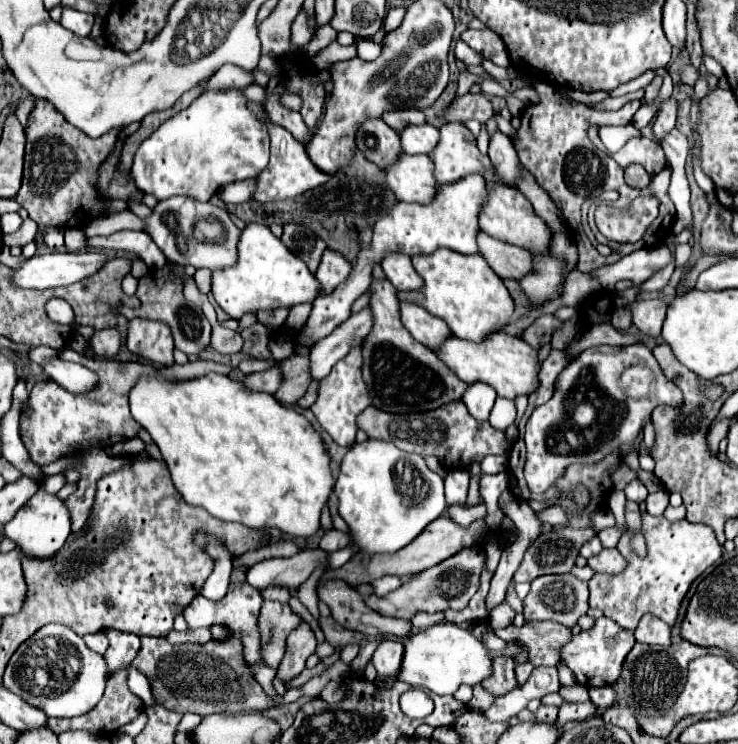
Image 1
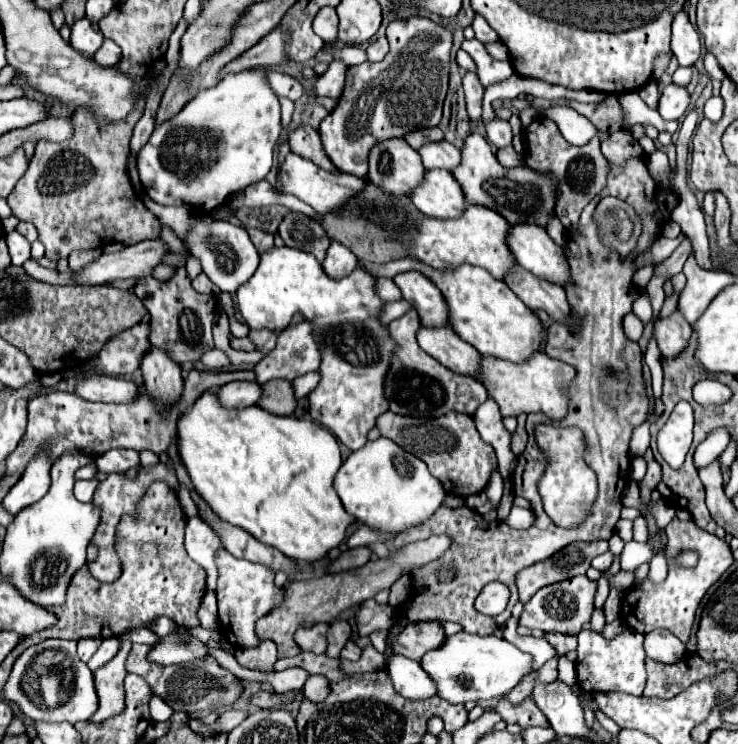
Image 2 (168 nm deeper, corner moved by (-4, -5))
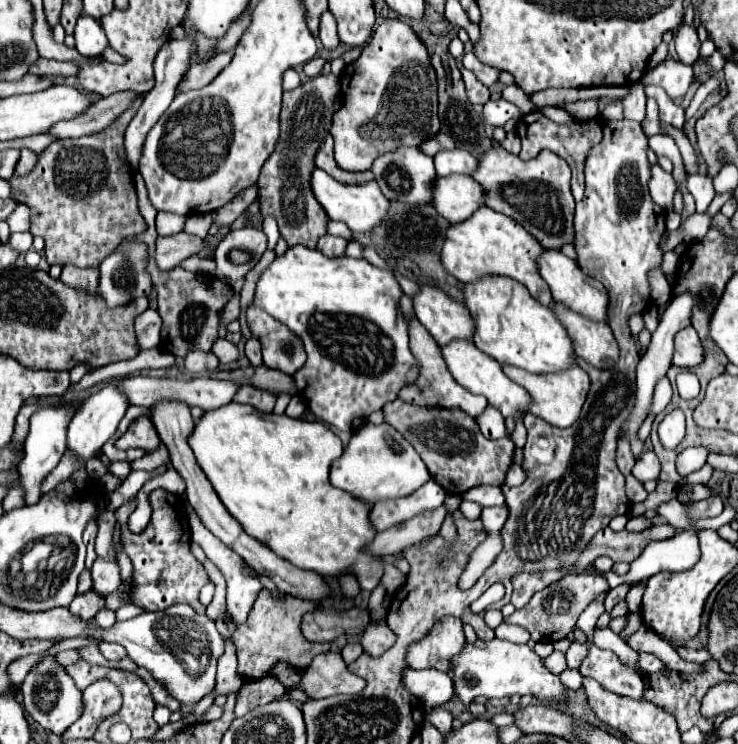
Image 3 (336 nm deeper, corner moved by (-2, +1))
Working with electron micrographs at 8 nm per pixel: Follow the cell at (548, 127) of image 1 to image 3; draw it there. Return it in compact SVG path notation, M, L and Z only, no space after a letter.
M533 112L533 114L527 114L521 118L523 120L523 126L519 130L519 136L521 136L521 142L523 142L523 148L521 148L521 154L519 158L525 160L525 158L535 158L541 150L551 150L559 156L563 156L567 160L567 164L571 166L573 170L573 178L571 178L571 192L573 192L573 198L575 202L579 202L583 198L583 166L585 166L585 160L587 160L587 154L593 146L597 146L601 142L601 126L599 122L587 122L587 124L575 124L575 126L559 126L555 122L551 122L549 118L545 118L541 112Z

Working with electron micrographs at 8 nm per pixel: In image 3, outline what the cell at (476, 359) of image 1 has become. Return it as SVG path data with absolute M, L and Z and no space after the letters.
M503 364L503 372L513 382L517 382L519 386L523 386L529 392L531 402L527 406L527 412L543 418L545 422L549 422L549 424L553 424L557 428L569 428L579 418L581 406L585 402L587 390L589 390L589 376L577 364L575 366L569 366L569 370L561 370L557 374L533 374L533 372L521 370L517 366Z

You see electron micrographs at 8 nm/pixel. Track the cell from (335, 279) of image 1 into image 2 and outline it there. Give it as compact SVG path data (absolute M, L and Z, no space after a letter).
M333 240L331 246L329 246L329 250L327 250L327 256L323 260L323 270L331 278L339 280L343 276L349 276L355 270L357 264L359 262L357 262L355 254L347 246L343 246L343 244L339 244L339 242Z

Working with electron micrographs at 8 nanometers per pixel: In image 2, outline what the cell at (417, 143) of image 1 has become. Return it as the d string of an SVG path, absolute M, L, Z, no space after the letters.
M429 142L419 150L421 158L423 158L423 166L427 170L431 168L443 168L443 170L453 170L459 166L461 162L461 150L455 148L449 142Z

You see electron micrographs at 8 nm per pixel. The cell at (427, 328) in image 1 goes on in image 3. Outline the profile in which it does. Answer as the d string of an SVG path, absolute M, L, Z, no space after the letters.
M451 340L449 344L441 346L441 354L443 354L443 360L449 368L449 372L453 374L453 378L465 386L467 390L471 390L473 394L483 394L491 406L495 406L503 416L517 416L519 414L519 408L525 406L529 402L529 394L525 388L521 388L519 384L511 382L503 370L501 370L501 364L495 360L495 358L489 358L489 354L481 352L473 342L467 342L467 340Z

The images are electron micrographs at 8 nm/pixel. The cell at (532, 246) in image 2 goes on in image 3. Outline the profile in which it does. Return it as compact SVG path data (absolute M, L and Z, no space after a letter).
M543 250L541 256L537 258L537 272L547 282L549 290L557 302L563 302L571 310L575 310L591 320L607 320L605 310L607 310L609 296L607 296L605 286L601 282L593 280L591 276L583 274L581 268L577 266L577 262L567 258L565 254L561 254L561 250Z

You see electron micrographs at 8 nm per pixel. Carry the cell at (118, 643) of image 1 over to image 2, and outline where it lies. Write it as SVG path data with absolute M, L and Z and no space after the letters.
M121 642L119 654L93 672L95 678L95 690L99 698L97 712L89 718L89 722L99 724L103 720L115 718L125 710L125 690L123 680L127 676L127 670L123 668L123 660L127 658L127 652L131 650L131 642Z

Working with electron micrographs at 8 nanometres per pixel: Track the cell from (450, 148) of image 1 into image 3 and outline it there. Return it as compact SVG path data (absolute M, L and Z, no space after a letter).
M493 144L485 154L481 154L477 170L471 176L483 186L485 206L521 222L521 226L543 244L543 248L559 250L563 244L573 242L575 200L569 188L571 168L557 154L543 150L533 160L523 162L519 156Z

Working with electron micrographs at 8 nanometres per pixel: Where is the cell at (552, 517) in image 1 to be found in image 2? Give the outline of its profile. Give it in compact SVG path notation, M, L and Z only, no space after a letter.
M513 506L509 516L503 520L507 526L511 528L529 528L533 524L533 512L525 510L525 508L517 508Z

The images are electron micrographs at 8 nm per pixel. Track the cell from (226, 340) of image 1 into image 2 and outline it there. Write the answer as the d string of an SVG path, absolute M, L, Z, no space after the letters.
M215 348L211 352L205 352L201 356L201 362L207 366L207 370L219 370L219 368L229 366L229 358L221 350L215 350Z

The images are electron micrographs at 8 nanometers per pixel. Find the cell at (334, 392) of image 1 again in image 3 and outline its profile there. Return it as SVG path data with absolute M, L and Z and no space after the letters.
M291 246L261 272L253 306L259 306L269 316L283 322L303 340L307 362L293 378L299 394L307 400L309 410L341 432L353 434L367 422L369 414L395 400L405 382L413 382L417 378L419 366L409 350L407 322L399 310L399 298L401 288L395 276L375 268L367 260L355 260L349 256L327 258L319 250Z

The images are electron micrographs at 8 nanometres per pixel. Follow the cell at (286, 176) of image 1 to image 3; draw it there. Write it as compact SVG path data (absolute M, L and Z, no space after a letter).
M313 168L311 190L313 190L317 202L323 206L323 210L327 212L329 218L345 222L353 232L373 230L383 220L383 216L387 214L389 200L381 194L375 180L361 182L361 184L343 184L343 182L337 182L333 176L325 174L321 168Z

